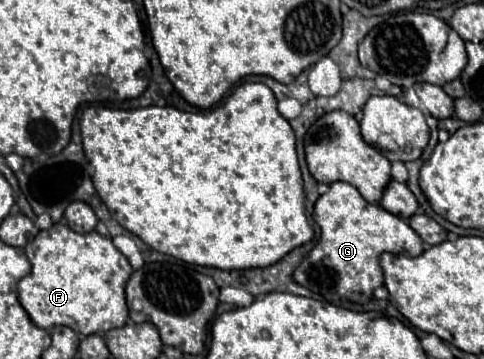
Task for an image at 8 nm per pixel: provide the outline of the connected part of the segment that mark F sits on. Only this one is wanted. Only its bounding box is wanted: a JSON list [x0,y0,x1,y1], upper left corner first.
[18,224,134,334]

